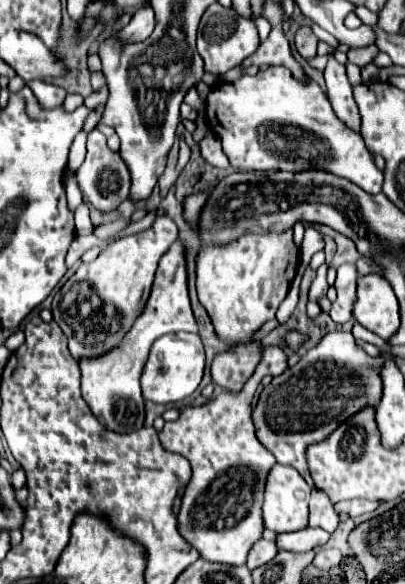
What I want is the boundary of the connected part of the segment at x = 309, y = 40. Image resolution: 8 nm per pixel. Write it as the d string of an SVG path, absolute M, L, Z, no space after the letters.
M299 27L295 33L295 49L299 51L301 57L311 59L317 55L317 43L319 39L313 35L311 27Z

